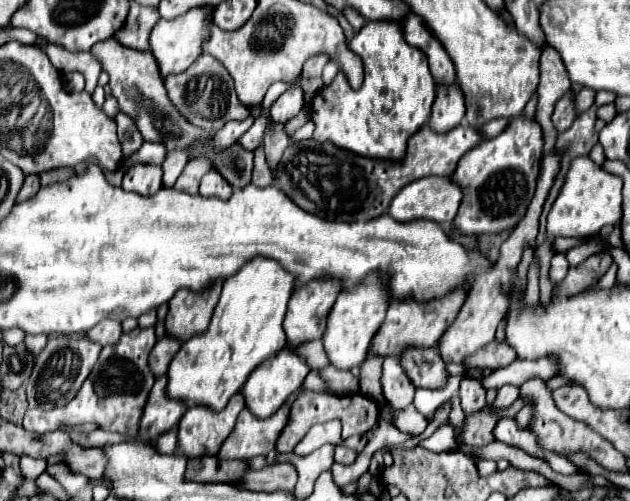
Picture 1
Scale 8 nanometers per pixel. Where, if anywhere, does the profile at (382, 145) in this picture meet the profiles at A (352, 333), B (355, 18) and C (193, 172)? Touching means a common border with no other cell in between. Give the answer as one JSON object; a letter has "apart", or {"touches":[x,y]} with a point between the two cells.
{"A":"apart","B":{"touches":[361,27]},"C":"apart"}

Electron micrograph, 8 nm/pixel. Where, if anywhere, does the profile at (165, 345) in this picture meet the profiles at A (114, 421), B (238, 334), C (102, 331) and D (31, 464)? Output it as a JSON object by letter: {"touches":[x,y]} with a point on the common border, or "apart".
{"A":{"touches":[147,361]},"B":{"touches":[172,358]},"C":"apart","D":"apart"}

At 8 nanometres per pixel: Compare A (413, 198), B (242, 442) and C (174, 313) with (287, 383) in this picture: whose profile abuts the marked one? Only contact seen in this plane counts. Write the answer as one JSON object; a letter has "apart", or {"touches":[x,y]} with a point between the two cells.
{"A":"apart","B":{"touches":[267,417]},"C":"apart"}

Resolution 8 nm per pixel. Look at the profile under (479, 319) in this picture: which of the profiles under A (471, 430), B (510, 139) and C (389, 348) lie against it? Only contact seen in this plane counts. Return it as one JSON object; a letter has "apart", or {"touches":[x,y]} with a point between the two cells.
{"A":"apart","B":{"touches":[532,196]},"C":{"touches":[454,318]}}

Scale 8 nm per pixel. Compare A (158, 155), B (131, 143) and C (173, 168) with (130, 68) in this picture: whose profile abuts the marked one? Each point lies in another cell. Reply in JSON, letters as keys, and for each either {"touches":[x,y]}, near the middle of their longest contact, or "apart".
{"A":{"touches":[159,142]},"B":{"touches":[135,124]},"C":{"touches":[179,149]}}

